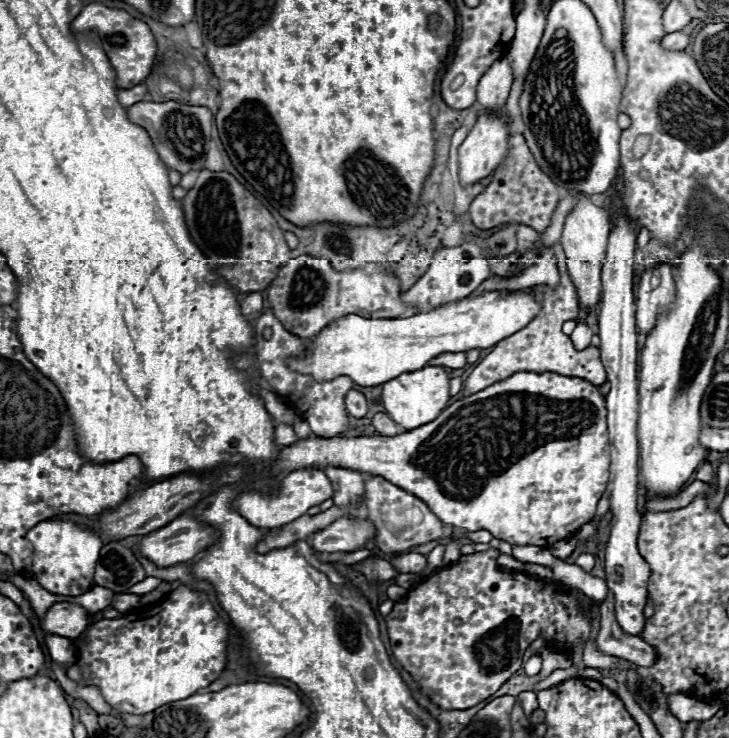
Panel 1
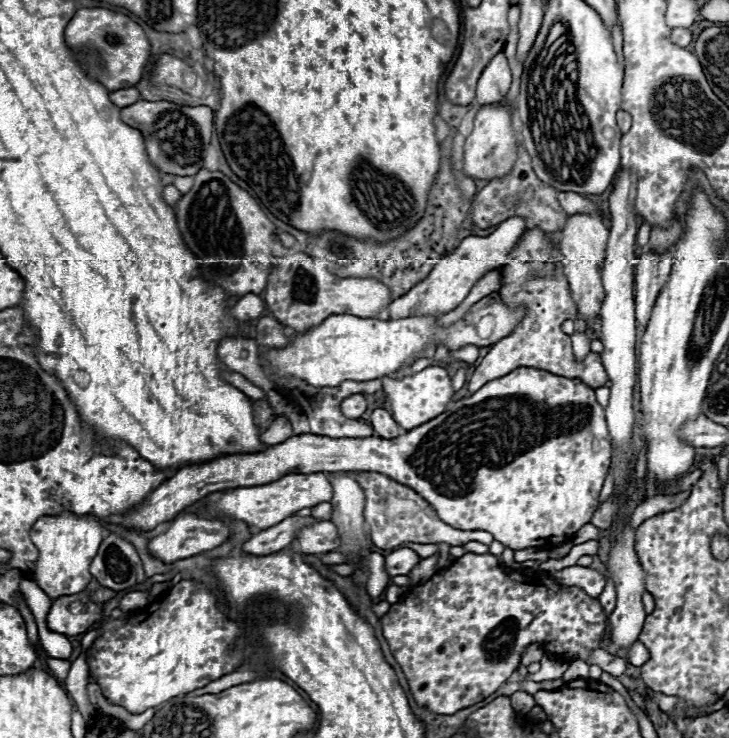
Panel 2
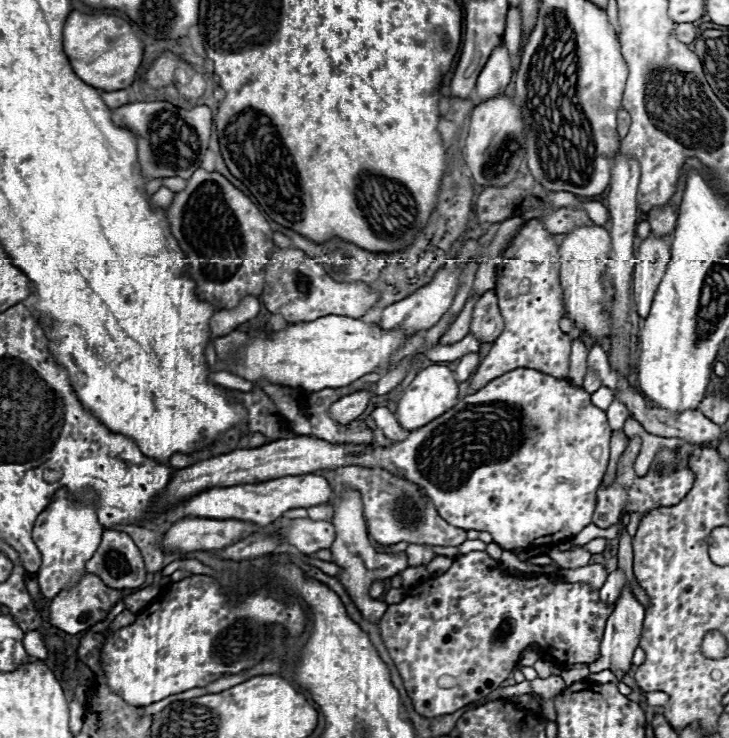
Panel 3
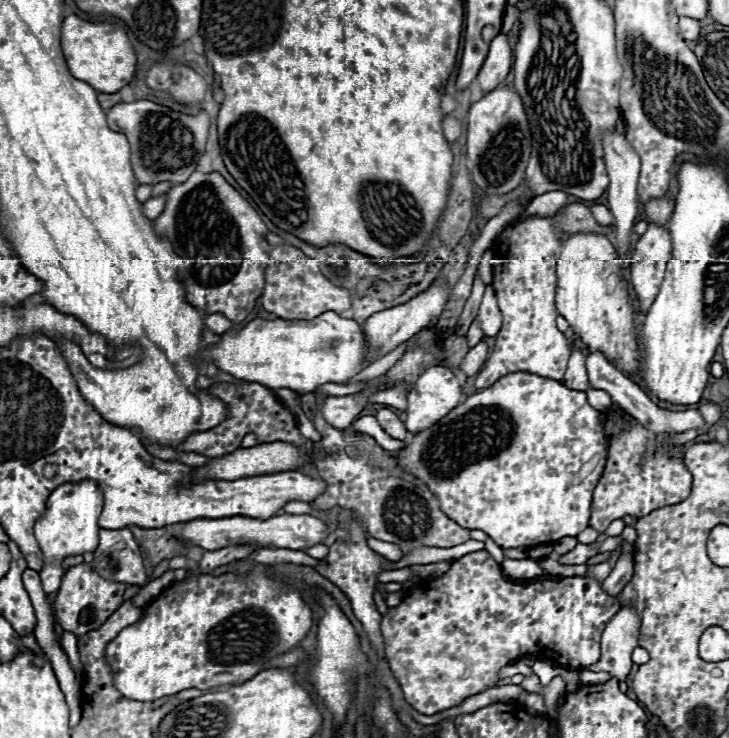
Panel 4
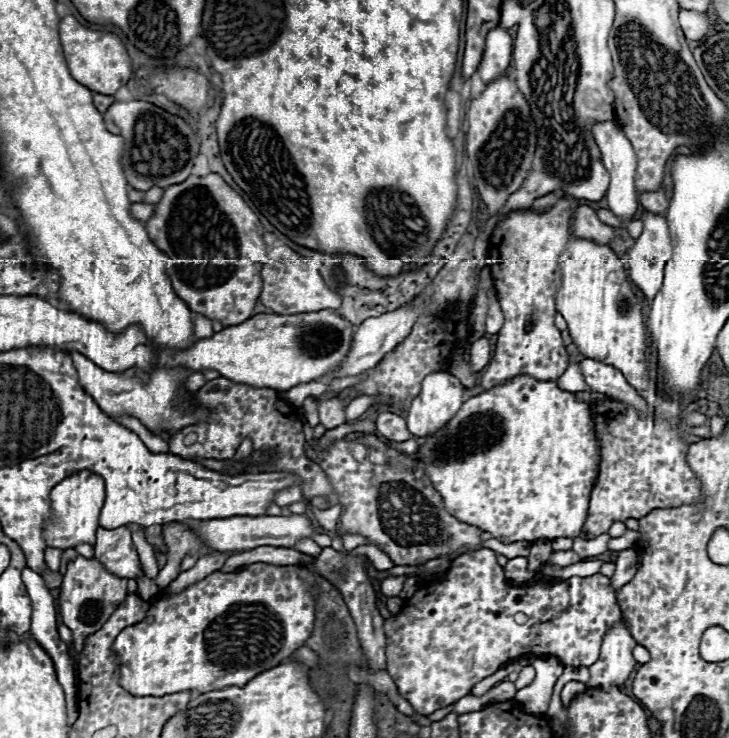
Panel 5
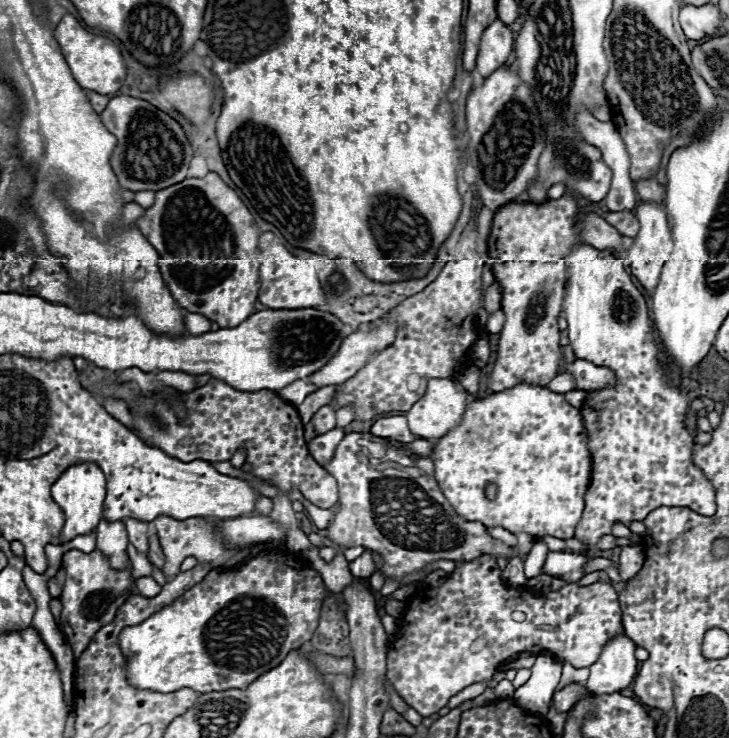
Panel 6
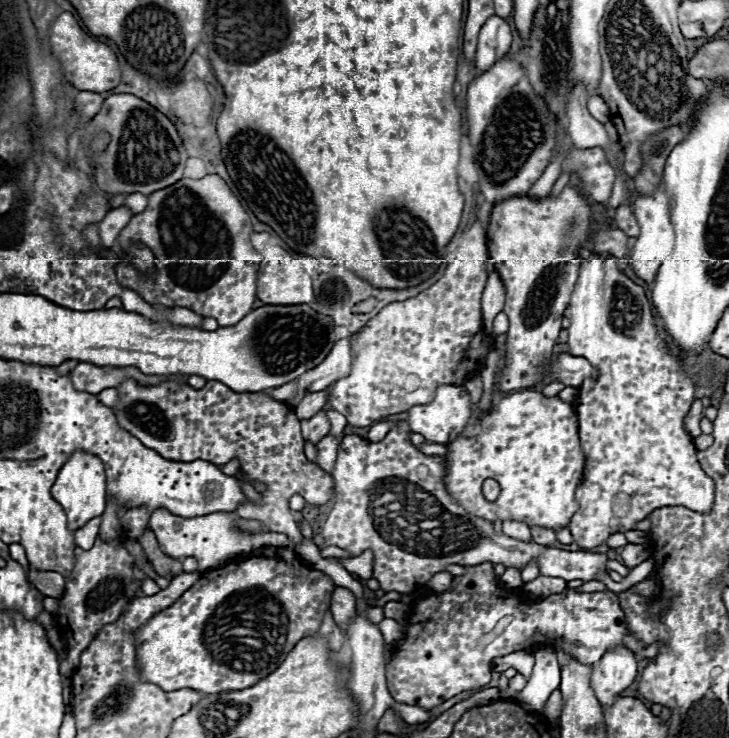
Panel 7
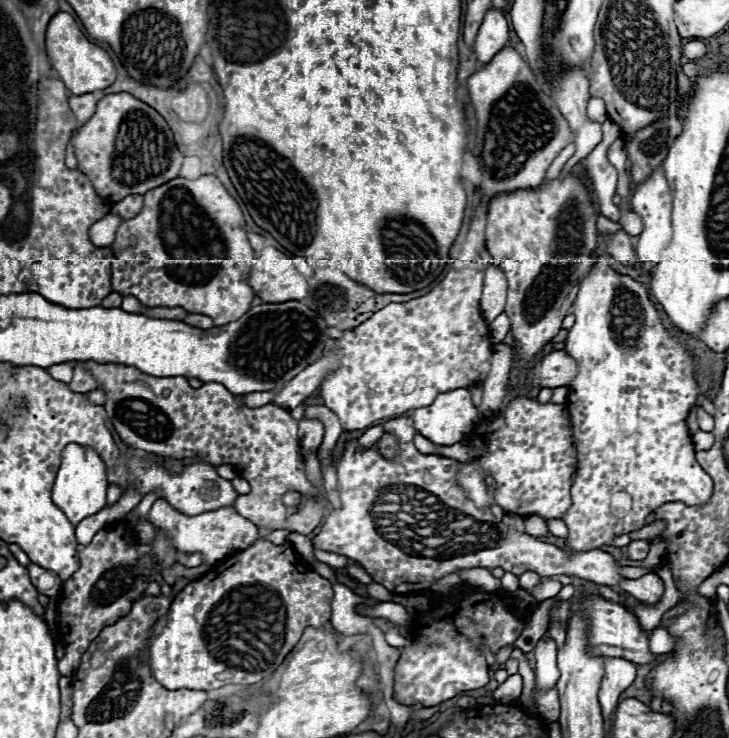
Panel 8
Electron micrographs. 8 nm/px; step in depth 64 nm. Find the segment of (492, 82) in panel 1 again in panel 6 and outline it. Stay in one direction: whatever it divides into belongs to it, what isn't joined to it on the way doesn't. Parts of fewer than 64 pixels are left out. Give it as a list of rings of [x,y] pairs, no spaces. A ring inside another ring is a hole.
[[[494,20],[482,34],[480,38],[480,48],[478,48],[478,58],[476,58],[476,70],[486,78],[492,74],[492,70],[498,70],[506,58],[512,52],[512,32],[502,20]]]

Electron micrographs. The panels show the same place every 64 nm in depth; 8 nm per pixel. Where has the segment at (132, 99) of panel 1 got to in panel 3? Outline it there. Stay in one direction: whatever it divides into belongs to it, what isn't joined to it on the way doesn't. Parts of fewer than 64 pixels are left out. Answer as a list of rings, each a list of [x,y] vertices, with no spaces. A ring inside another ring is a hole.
[[[116,90],[116,92],[102,92],[102,100],[108,108],[118,108],[118,106],[124,106],[128,104],[128,94],[126,90]]]

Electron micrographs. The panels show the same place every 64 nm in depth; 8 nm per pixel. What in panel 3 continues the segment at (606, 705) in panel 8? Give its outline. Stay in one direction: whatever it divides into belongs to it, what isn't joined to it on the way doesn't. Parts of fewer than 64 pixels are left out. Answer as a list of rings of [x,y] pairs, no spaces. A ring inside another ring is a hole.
[[[628,582],[622,588],[622,594],[616,602],[616,608],[614,608],[614,612],[610,614],[610,618],[606,622],[606,630],[604,630],[604,638],[602,638],[602,646],[600,646],[600,658],[588,666],[590,672],[600,672],[600,670],[628,672],[630,666],[632,666],[632,654],[634,654],[634,650],[638,646],[638,640],[640,640],[642,620],[644,620],[644,606],[634,598],[632,582]]]

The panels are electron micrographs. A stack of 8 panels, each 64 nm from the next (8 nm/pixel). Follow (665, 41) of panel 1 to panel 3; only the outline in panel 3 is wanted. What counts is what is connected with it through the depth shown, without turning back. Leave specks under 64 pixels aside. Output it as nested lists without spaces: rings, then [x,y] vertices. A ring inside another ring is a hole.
[[[684,22],[684,24],[678,24],[678,26],[676,26],[676,36],[678,36],[680,42],[684,42],[684,44],[690,44],[690,42],[696,38],[696,32],[698,32],[698,28],[696,28],[692,22]]]

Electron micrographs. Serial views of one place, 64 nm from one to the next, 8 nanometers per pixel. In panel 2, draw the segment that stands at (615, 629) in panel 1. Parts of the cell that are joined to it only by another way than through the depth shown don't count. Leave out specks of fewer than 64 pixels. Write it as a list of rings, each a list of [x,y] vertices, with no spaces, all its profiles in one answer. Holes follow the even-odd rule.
[[[612,580],[606,582],[606,586],[604,586],[602,594],[598,596],[598,600],[600,600],[600,604],[604,606],[604,610],[608,614],[614,610],[614,606],[616,606],[616,588],[614,588],[614,582]],[[634,642],[634,644],[630,646],[628,658],[630,658],[630,664],[634,664],[634,666],[642,666],[642,664],[648,660],[648,650],[646,650],[640,642]]]

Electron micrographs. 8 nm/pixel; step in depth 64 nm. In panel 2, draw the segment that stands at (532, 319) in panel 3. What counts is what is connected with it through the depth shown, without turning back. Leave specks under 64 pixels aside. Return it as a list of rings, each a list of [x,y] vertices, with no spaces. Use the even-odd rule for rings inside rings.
[[[538,228],[526,230],[512,250],[512,254],[500,264],[500,274],[502,274],[502,288],[500,288],[500,298],[508,308],[518,308],[524,306],[526,314],[524,318],[516,324],[516,328],[498,340],[490,352],[482,358],[480,366],[474,370],[474,374],[468,380],[468,390],[476,392],[480,386],[490,382],[492,378],[500,378],[520,366],[528,368],[538,368],[538,370],[548,370],[556,376],[564,378],[580,378],[588,388],[600,388],[606,384],[608,376],[604,366],[600,366],[600,356],[590,354],[590,370],[582,370],[582,364],[574,360],[572,346],[570,346],[570,336],[562,332],[562,322],[566,318],[576,318],[576,308],[570,300],[570,290],[568,282],[564,280],[562,270],[554,270],[554,274],[548,276],[536,276],[538,272],[544,270],[544,264],[550,260],[550,252],[554,250],[554,244],[546,238],[546,234]]]

